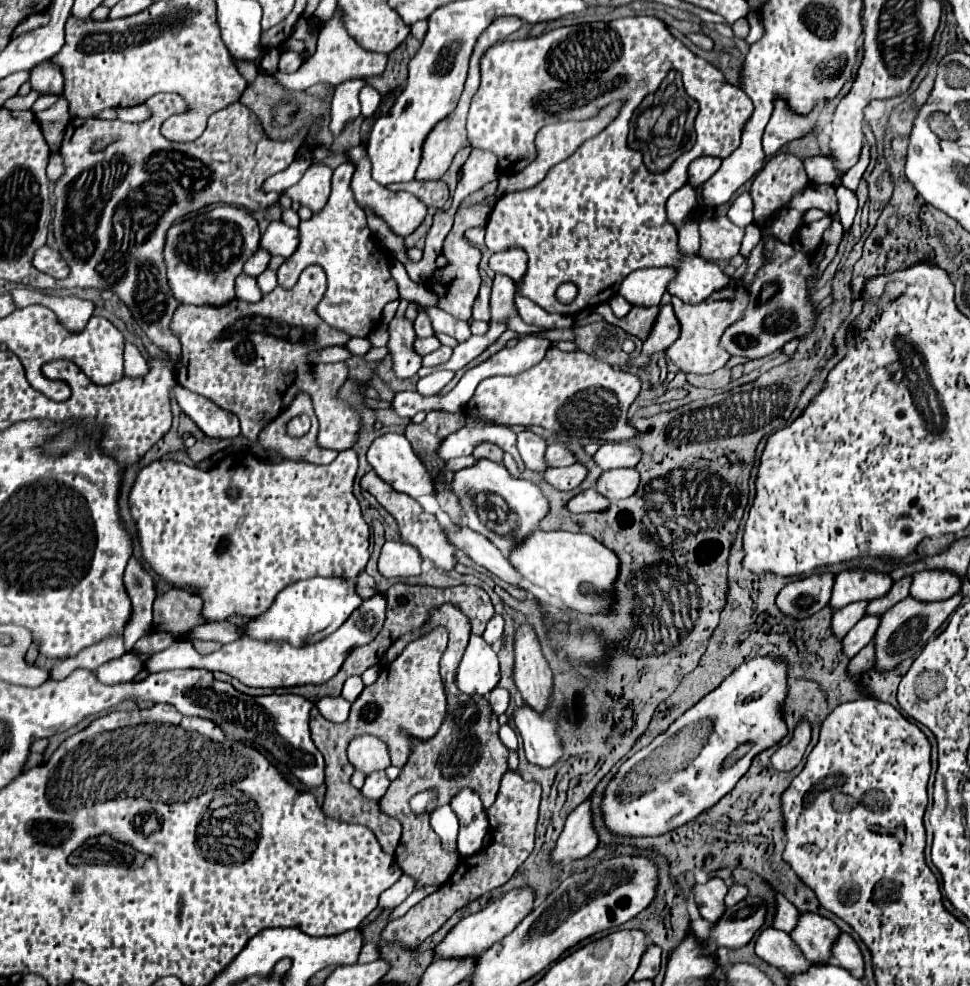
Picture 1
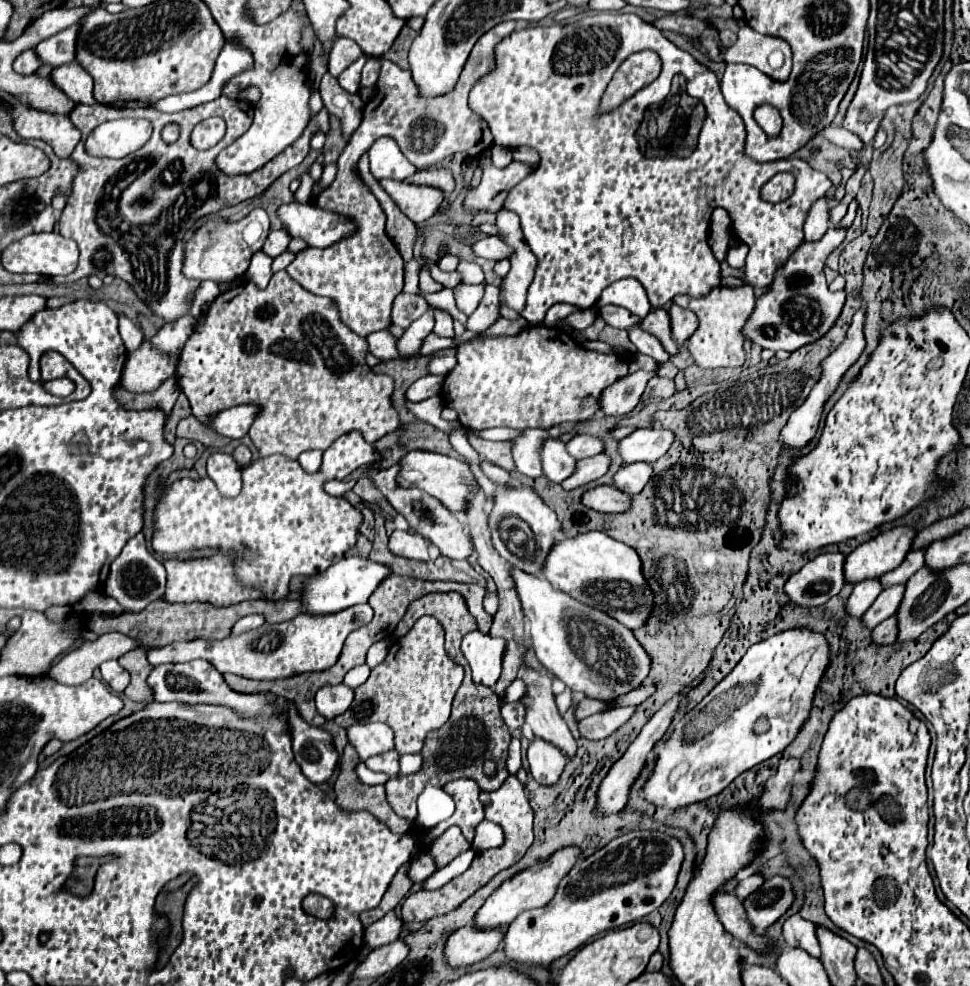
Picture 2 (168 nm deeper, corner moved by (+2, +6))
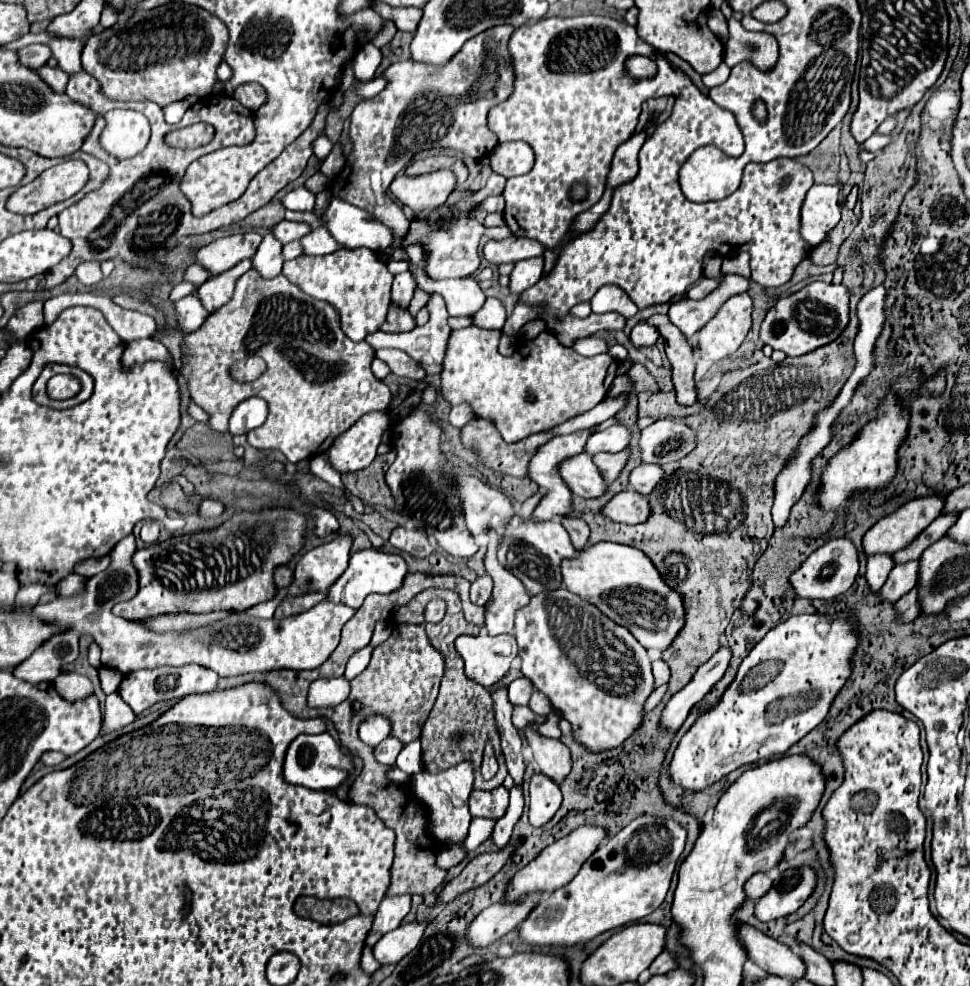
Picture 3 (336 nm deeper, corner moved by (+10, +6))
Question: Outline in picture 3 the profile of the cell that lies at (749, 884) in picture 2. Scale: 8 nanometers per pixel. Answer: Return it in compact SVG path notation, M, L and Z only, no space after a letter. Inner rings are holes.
M754 874L748 882L746 882L746 894L748 898L760 898L764 896L764 892L768 892L768 888L772 888L772 880L766 874Z

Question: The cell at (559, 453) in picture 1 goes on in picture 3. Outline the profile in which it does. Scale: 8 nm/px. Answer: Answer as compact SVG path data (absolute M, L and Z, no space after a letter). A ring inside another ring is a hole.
M616 424L608 430L592 434L592 438L586 442L588 454L598 452L620 452L630 444L630 430L624 424Z

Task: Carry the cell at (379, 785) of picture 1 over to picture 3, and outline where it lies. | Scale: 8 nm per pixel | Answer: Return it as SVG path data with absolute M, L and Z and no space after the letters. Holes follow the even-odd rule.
M388 736L386 740L382 740L380 746L376 746L374 756L380 764L394 764L396 756L400 754L400 750L404 748L404 744L400 740L396 740L394 736Z

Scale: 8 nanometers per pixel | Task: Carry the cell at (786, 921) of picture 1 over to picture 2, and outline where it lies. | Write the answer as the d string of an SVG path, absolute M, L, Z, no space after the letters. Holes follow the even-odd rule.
M792 914L790 918L786 918L784 926L782 926L782 936L786 940L788 946L798 946L804 948L808 954L812 956L820 956L820 946L814 934L814 924L804 920L800 914Z

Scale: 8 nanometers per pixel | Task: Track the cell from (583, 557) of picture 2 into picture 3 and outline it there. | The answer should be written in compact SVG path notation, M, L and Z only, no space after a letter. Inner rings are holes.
M600 542L594 546L586 546L578 558L562 562L562 576L566 588L572 594L598 606L598 610L606 614L610 620L628 628L632 636L648 650L658 652L668 650L672 646L672 640L680 634L680 628L684 628L684 596L664 582L652 560L638 548L618 546L614 542Z

